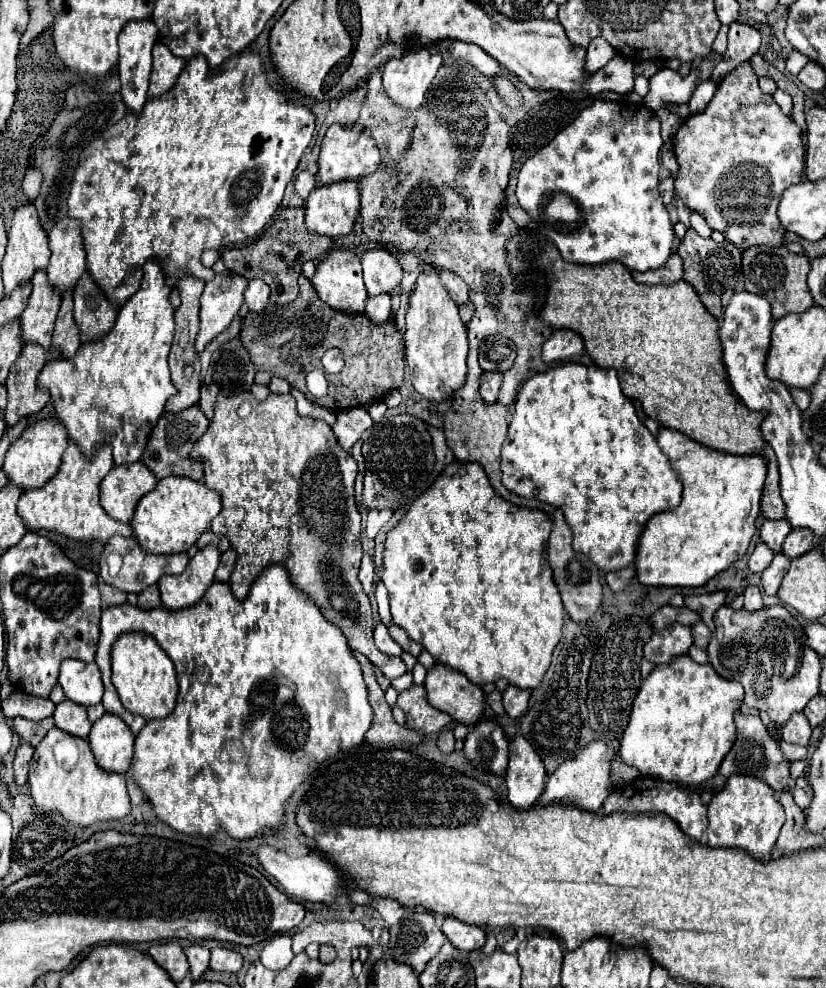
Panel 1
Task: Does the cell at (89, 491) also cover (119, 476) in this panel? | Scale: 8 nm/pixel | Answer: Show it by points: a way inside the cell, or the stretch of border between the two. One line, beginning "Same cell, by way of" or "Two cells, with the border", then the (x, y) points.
Two cells, with the border (114, 465), (101, 482), (100, 503), (103, 510), (111, 518), (119, 522), (130, 523)

